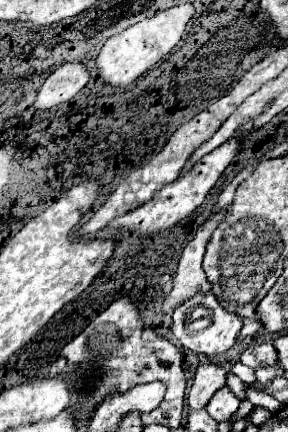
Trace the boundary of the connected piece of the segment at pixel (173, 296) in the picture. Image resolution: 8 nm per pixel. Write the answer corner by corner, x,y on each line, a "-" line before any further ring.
222,208
220,212
214,212
196,232
194,240
190,244
186,244
180,262
178,262
178,270
174,276
174,288
172,292
166,296
164,300
164,314
170,316
174,312
174,308
178,304
182,304
182,300
192,298
196,292
208,292
210,284
206,280
206,274
202,270
202,258
206,252
206,244
212,236
212,232
218,228
220,222
224,222
228,214
228,208

